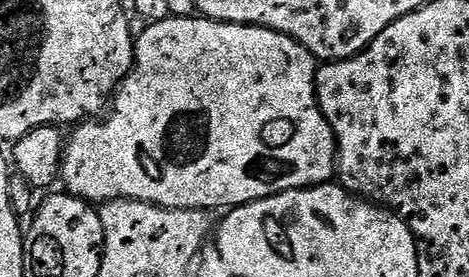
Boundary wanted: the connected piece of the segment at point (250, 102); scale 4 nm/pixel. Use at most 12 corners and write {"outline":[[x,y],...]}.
{"outline":[[193,16],[139,31],[67,193],[235,208],[333,181],[317,59]]}

